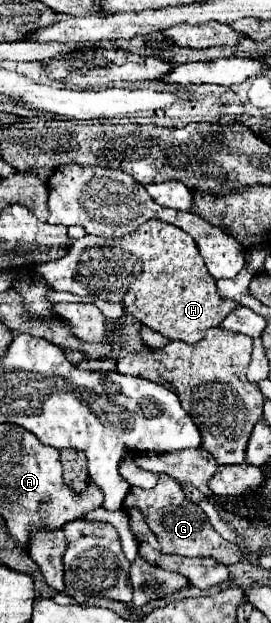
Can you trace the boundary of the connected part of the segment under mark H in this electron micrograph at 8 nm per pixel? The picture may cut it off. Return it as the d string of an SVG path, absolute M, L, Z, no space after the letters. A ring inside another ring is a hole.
M159 219L145 221L137 231L121 239L101 239L97 235L85 235L71 243L67 255L57 261L45 261L35 265L35 271L57 291L69 291L81 297L101 299L109 303L121 303L125 311L139 323L165 335L167 339L181 339L185 343L197 343L205 337L205 331L219 327L229 311L237 307L235 301L217 295L215 279L209 275L205 261L201 259L193 237L179 227L163 223Z

